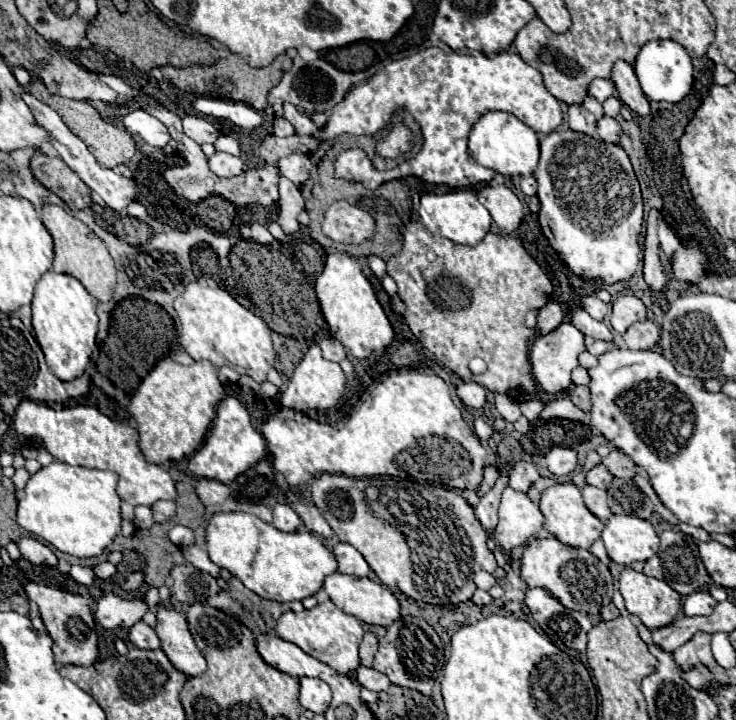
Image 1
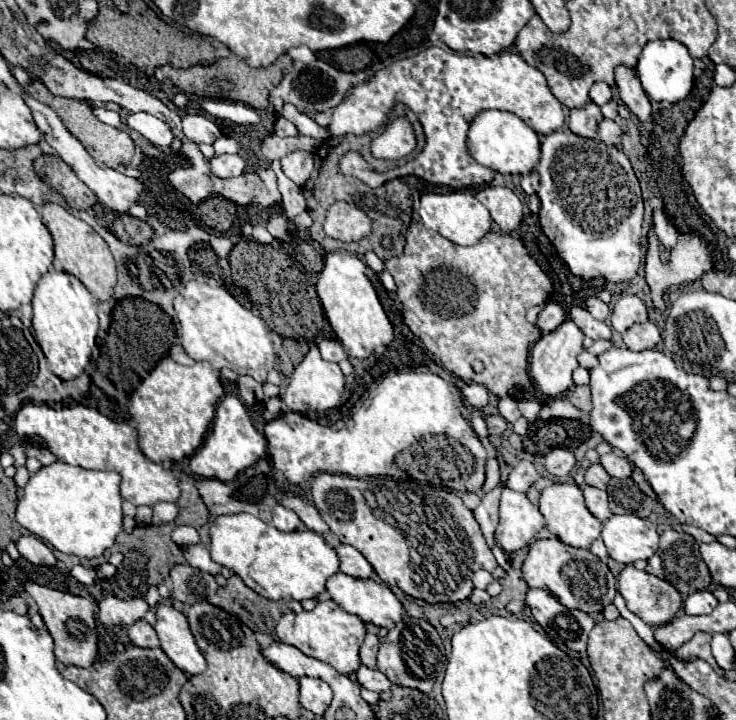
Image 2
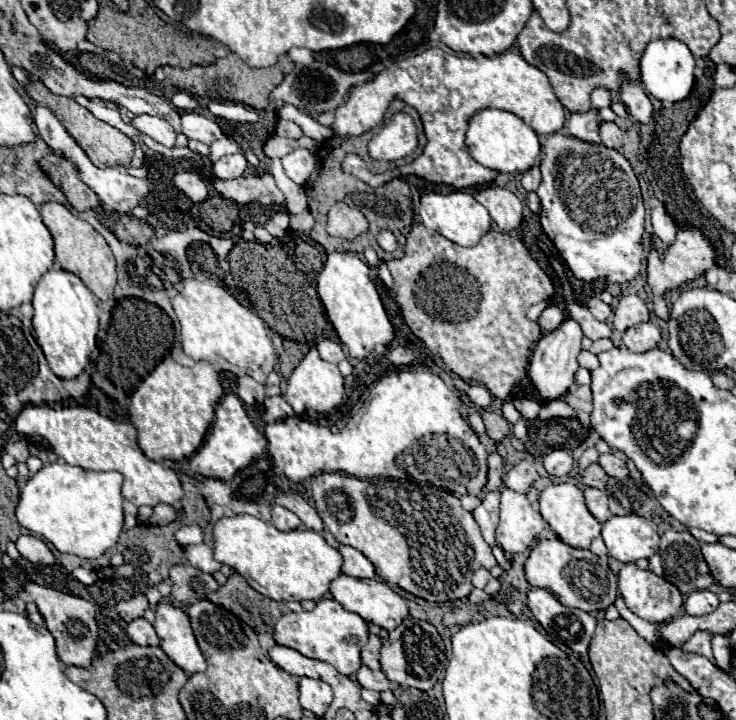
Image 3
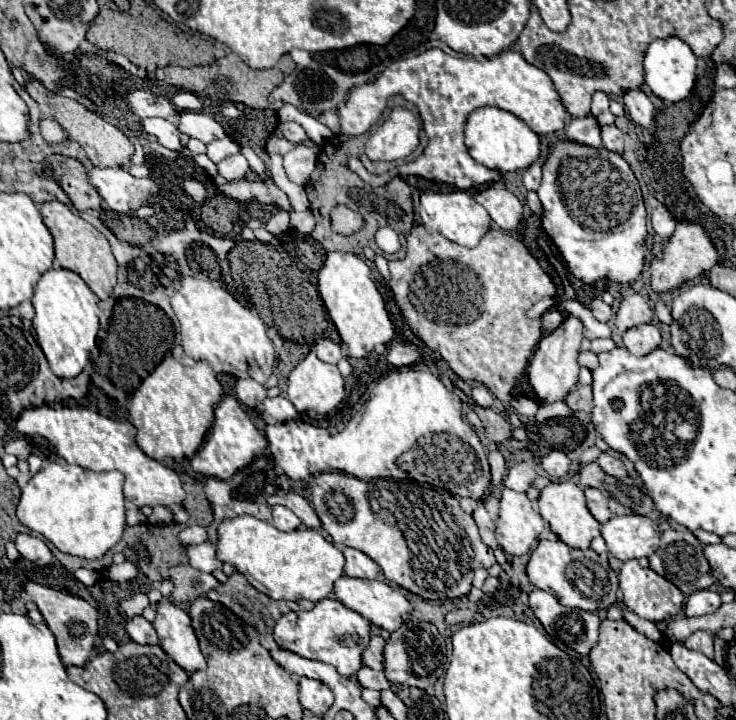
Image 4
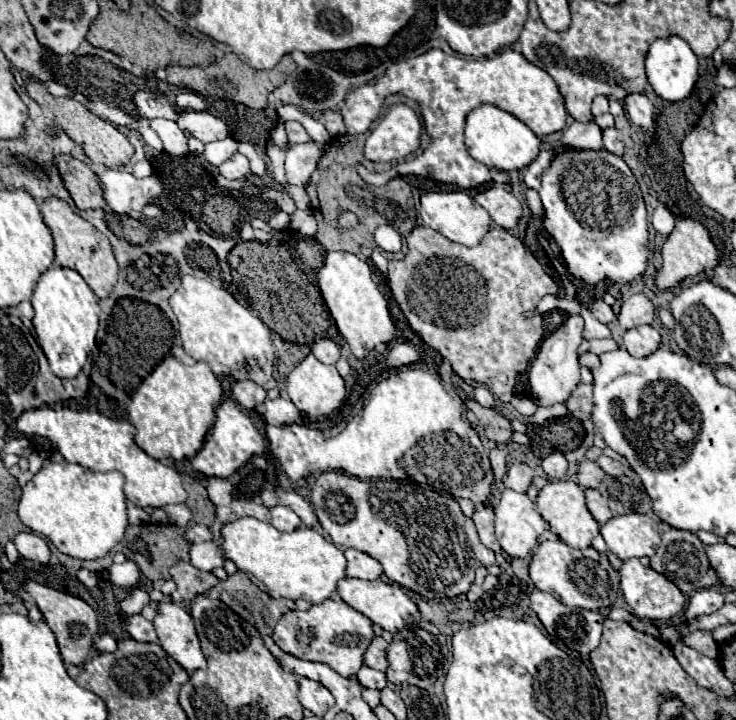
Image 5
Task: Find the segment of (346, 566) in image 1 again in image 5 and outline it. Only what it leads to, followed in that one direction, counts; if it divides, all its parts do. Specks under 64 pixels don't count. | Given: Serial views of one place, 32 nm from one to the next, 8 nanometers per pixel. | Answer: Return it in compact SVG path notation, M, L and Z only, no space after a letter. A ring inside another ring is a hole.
M346 548L344 556L348 560L346 566L346 576L350 578L362 578L362 580L378 580L382 576L382 566L378 560L370 558L368 554L354 550L354 548Z

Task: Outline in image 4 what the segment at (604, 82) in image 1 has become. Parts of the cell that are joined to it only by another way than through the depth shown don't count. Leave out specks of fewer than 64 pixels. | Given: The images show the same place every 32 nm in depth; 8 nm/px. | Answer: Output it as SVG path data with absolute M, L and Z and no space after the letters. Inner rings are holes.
M596 92L592 96L592 114L600 114L602 110L608 110L608 104L610 104L610 96L606 92Z

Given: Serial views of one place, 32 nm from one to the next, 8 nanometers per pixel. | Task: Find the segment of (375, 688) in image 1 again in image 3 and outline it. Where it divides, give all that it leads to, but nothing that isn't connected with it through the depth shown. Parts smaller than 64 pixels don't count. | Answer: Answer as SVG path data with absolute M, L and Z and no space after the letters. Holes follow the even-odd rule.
M360 666L356 676L358 676L358 682L368 690L382 692L382 690L390 690L392 688L392 682L380 670L370 670L368 666Z

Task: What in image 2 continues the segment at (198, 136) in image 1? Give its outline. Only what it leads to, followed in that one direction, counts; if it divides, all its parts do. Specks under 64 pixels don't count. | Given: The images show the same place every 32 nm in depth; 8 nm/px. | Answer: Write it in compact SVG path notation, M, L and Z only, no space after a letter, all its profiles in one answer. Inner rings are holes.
M186 114L182 118L182 124L184 124L184 134L196 144L202 144L202 142L212 144L220 136L220 130L216 128L216 124L202 114Z

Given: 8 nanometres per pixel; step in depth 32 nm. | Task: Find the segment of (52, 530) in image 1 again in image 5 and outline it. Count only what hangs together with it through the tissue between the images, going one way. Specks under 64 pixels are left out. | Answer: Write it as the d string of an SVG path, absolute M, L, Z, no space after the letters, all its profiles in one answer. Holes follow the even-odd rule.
M48 462L22 488L18 518L30 530L46 536L62 554L96 560L124 538L128 520L122 486L124 476L120 472L92 472L78 464Z

